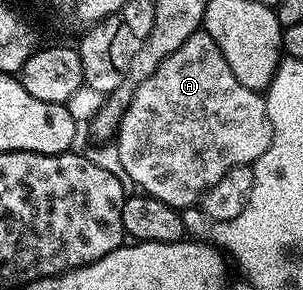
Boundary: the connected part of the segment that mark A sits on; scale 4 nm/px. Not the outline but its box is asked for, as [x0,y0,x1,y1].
[116,30,272,210]

